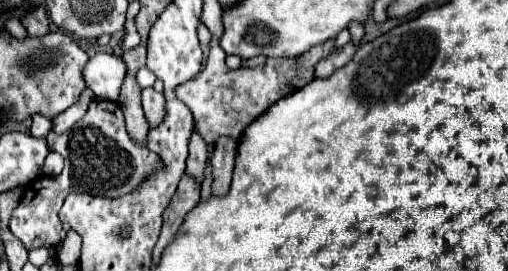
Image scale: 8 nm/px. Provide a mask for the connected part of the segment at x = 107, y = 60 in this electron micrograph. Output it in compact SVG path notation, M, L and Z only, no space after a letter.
M97 52L95 56L91 56L83 70L87 88L91 88L97 98L109 102L119 100L119 90L125 82L125 74L127 66L123 58L109 52Z

